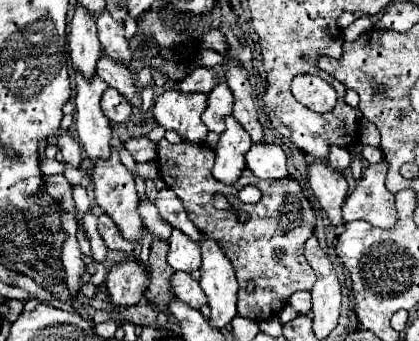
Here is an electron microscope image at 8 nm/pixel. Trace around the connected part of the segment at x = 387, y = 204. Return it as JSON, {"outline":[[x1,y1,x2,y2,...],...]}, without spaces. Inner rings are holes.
{"outline":[[387,161,369,165,343,205,343,221,363,219,375,227,391,229,397,223,393,193,385,189]]}

